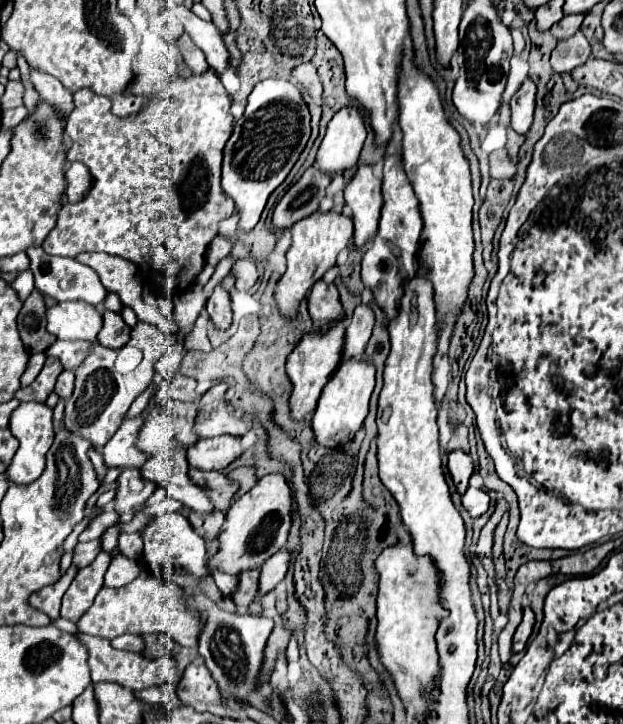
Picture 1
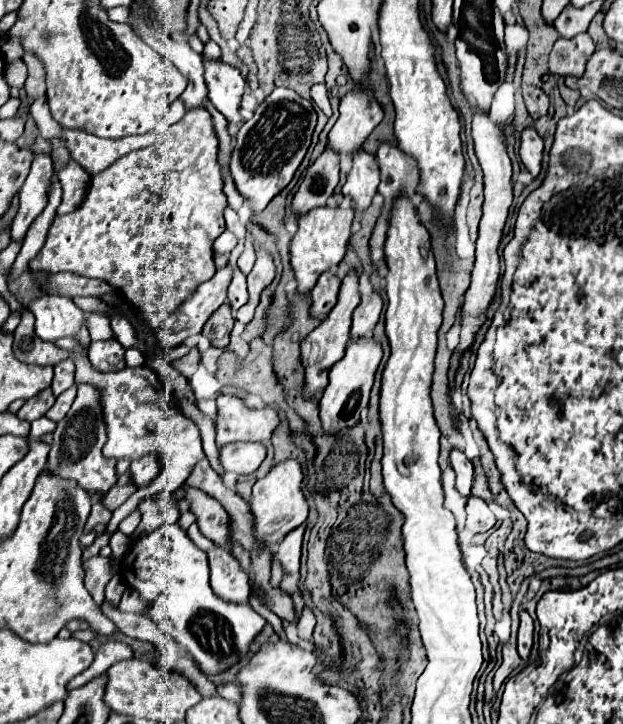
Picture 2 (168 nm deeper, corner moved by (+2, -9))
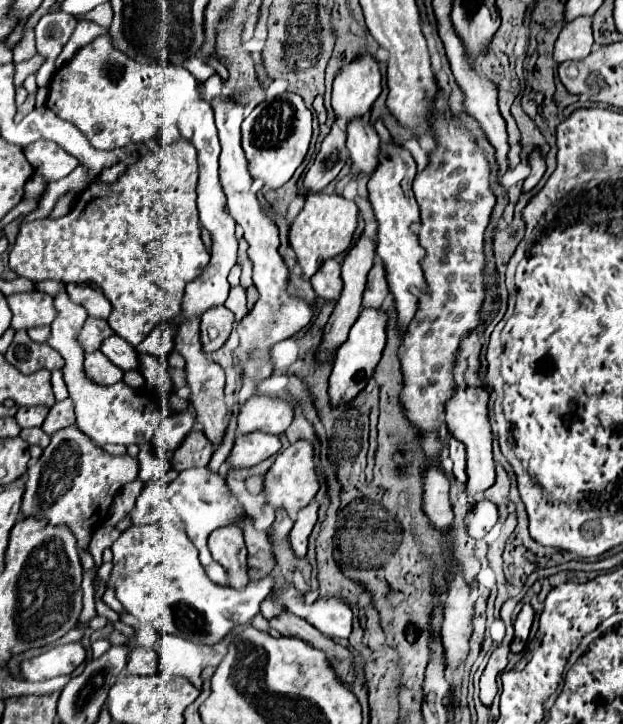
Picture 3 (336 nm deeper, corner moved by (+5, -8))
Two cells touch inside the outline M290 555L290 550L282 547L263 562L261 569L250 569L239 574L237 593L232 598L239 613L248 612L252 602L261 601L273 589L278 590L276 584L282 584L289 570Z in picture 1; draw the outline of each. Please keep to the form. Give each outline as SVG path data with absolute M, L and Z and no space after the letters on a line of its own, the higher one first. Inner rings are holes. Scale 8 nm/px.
M282 547L278 552L271 554L266 562L263 562L259 578L257 601L261 601L262 597L267 595L269 591L273 589L278 590L279 586L276 584L278 582L282 584L284 576L286 576L286 572L289 570L290 555L290 550Z
M250 569L239 574L237 593L232 598L239 613L248 612L248 606L257 601L261 569Z

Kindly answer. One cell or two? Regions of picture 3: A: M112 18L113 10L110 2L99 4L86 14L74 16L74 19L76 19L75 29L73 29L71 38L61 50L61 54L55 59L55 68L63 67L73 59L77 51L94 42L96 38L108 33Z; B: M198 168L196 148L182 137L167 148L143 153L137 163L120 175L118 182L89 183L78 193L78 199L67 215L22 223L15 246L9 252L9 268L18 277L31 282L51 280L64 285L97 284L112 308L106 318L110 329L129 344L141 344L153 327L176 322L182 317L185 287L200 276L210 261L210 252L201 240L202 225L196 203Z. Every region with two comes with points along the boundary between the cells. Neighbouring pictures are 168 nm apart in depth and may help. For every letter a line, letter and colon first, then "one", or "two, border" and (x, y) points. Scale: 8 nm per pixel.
A: two, border (76, 21), (86, 19), (107, 29)
B: one

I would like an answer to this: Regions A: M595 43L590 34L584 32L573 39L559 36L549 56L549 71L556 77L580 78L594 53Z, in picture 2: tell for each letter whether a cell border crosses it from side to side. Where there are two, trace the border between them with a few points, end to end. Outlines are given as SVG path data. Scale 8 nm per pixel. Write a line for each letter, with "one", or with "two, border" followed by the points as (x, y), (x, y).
A: one

